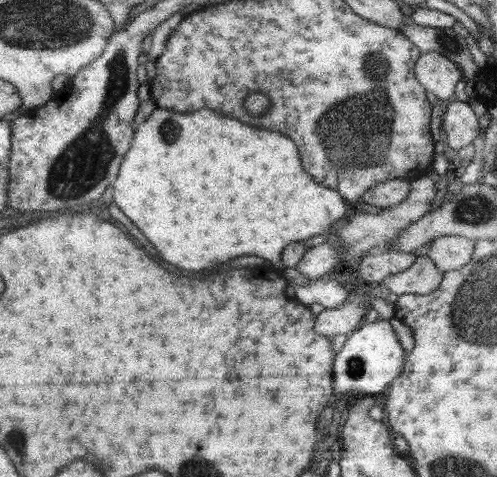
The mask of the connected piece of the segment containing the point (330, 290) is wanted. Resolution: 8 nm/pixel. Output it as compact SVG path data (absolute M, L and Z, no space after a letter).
M312 279L307 286L298 286L288 281L288 286L294 289L294 298L306 306L314 303L321 304L326 309L336 308L346 302L350 288L342 286L336 280L324 282L320 279Z

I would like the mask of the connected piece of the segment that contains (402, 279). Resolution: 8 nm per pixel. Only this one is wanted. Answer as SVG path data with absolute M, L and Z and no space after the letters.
M423 252L418 253L418 258L408 269L390 275L383 283L391 293L396 295L414 294L430 295L442 283L442 273L435 268L432 259Z

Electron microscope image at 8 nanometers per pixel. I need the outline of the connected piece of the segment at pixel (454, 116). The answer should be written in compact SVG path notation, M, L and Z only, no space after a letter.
M449 101L444 105L441 128L446 132L445 145L448 152L456 152L469 144L479 142L481 129L478 114L467 103Z

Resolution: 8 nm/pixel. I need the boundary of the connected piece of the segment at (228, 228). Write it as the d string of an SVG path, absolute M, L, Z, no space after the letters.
M157 106L144 123L137 125L133 136L133 143L130 150L124 155L116 182L109 188L107 198L114 201L114 204L140 228L140 232L154 244L158 254L166 258L168 264L174 264L182 270L206 270L218 262L226 262L238 256L260 256L272 262L276 270L285 270L281 265L281 254L287 244L294 242L306 242L316 235L329 234L328 229L334 222L338 222L346 214L348 204L339 192L332 188L324 188L316 184L304 170L298 158L298 148L294 142L278 132L270 132L264 128L254 128L250 124L244 124L240 120L232 120L228 116L222 116L220 112L214 110L198 110L194 114L178 114L170 112L167 108Z

